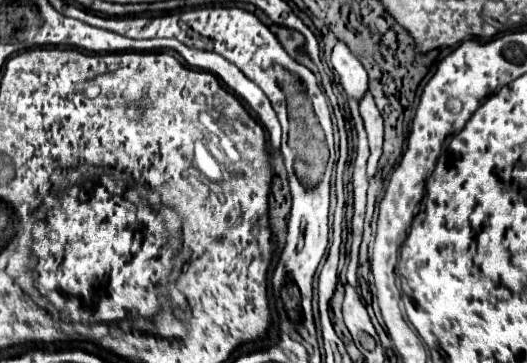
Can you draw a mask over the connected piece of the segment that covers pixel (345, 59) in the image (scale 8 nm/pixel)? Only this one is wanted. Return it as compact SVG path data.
M338 41L332 51L332 67L340 77L340 85L344 87L344 93L360 101L362 95L368 91L368 73L342 41Z

